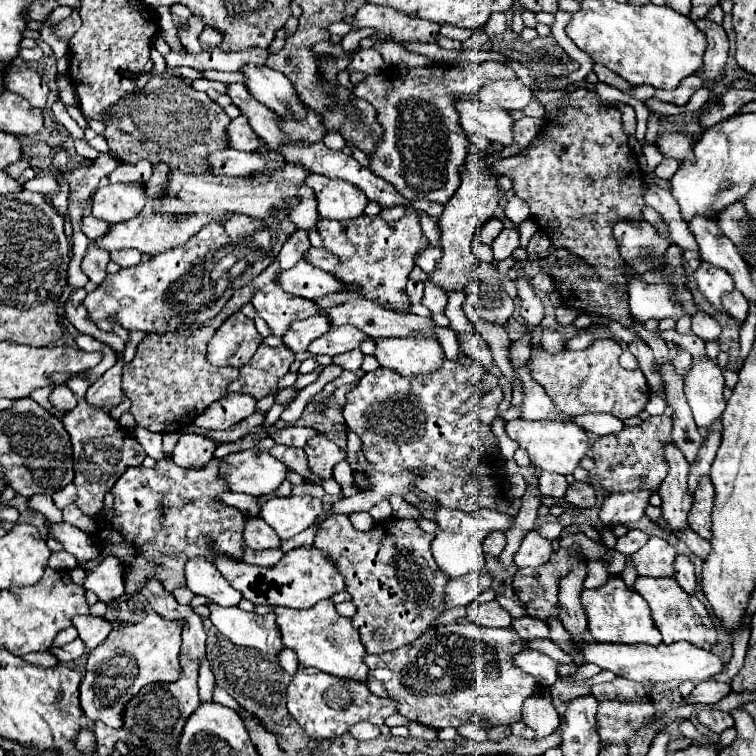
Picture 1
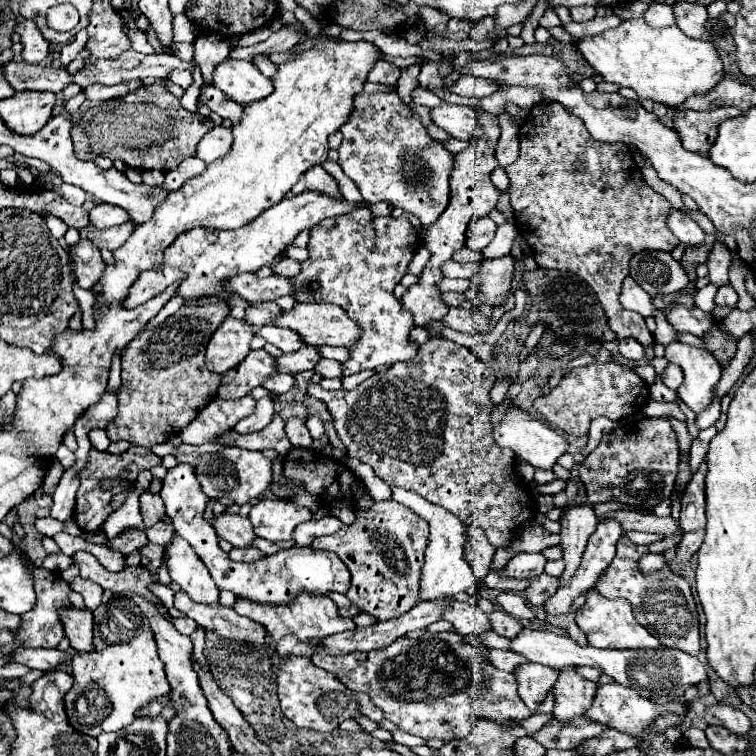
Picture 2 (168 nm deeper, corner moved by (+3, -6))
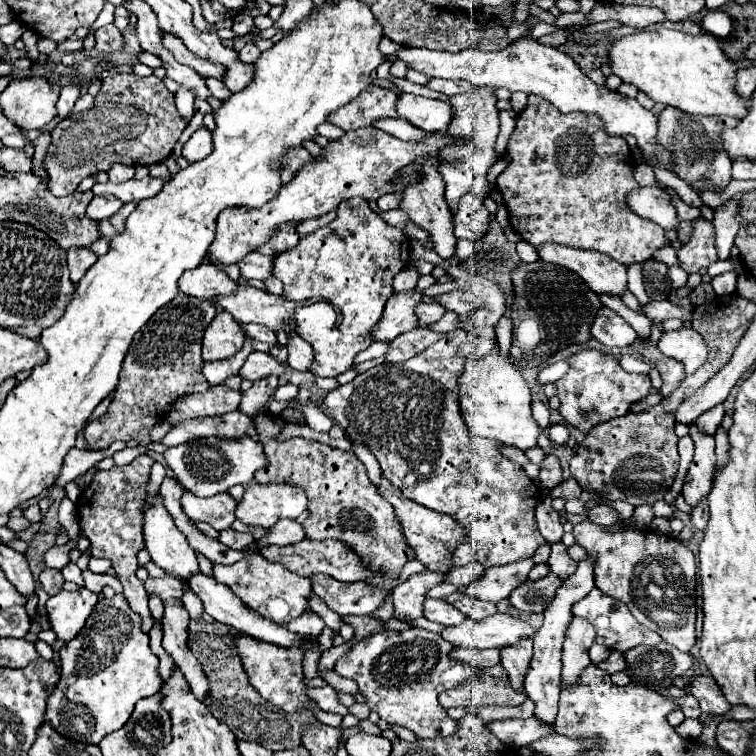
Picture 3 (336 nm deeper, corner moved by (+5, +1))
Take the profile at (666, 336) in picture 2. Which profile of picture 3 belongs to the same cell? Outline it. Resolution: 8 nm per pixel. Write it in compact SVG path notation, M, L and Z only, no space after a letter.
M632 264L628 268L628 290L638 298L638 302L644 306L650 302L650 296L646 294L644 290L644 284L642 284L642 274L640 274L640 264Z

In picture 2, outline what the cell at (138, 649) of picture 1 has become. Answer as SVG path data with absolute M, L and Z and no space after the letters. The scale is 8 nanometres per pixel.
M108 599L94 609L94 651L72 657L74 685L64 697L68 723L90 737L104 731L120 731L136 719L136 711L170 691L164 665L156 653L156 641L148 619L136 605L124 599Z

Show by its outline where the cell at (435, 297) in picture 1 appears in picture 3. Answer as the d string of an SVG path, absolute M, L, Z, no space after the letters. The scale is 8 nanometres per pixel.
M480 274L474 276L472 290L456 292L466 292L466 318L470 318L472 322L468 324L468 334L466 328L460 326L410 360L398 364L384 362L380 366L374 366L370 372L358 374L352 382L326 392L322 408L338 426L346 430L348 440L364 444L378 458L382 474L394 486L398 486L406 498L458 518L458 522L468 532L468 544L472 544L472 548L476 550L476 560L482 566L490 568L510 564L520 558L530 558L534 556L536 548L546 542L538 532L534 520L534 506L540 500L540 490L518 464L502 456L500 442L470 434L470 428L466 426L466 420L460 412L462 408L458 404L458 378L462 376L466 362L470 358L484 358L498 344L494 326L506 310L504 292L496 282Z

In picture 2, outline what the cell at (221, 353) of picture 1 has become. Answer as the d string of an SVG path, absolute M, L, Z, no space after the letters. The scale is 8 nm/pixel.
M226 317L206 345L206 367L214 373L236 367L250 353L252 337L254 331L244 319Z

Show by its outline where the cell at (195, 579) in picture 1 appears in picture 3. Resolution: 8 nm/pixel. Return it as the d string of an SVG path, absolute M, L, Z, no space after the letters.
M160 498L154 508L148 504L144 506L144 540L152 562L168 574L186 580L200 574L196 552L188 546L186 536L174 526L174 520Z

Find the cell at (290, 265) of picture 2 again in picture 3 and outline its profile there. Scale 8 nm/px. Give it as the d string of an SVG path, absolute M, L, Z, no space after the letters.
M248 254L242 262L238 262L240 274L246 276L248 280L264 280L266 276L272 276L274 272L274 256L264 256L264 254Z

